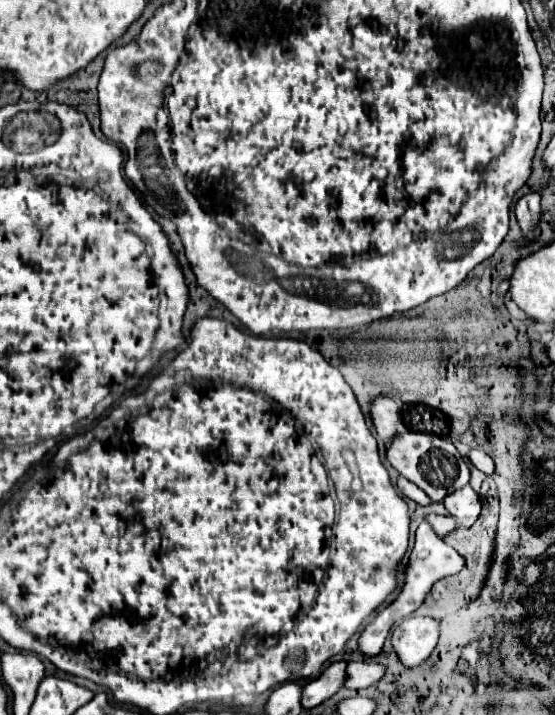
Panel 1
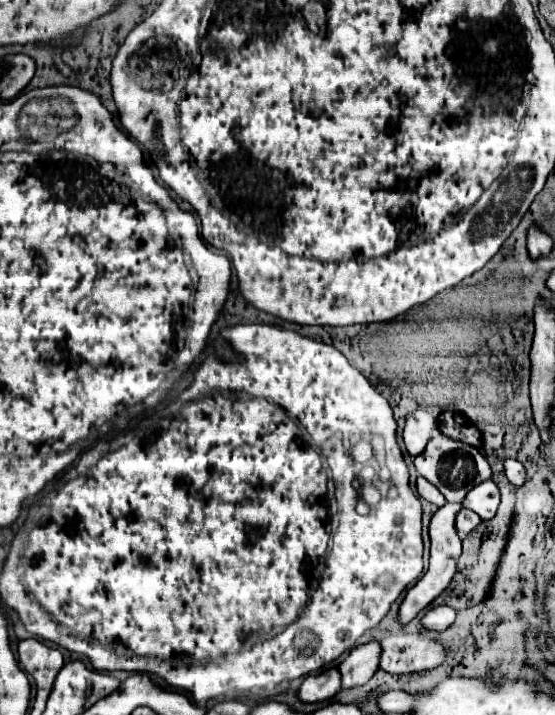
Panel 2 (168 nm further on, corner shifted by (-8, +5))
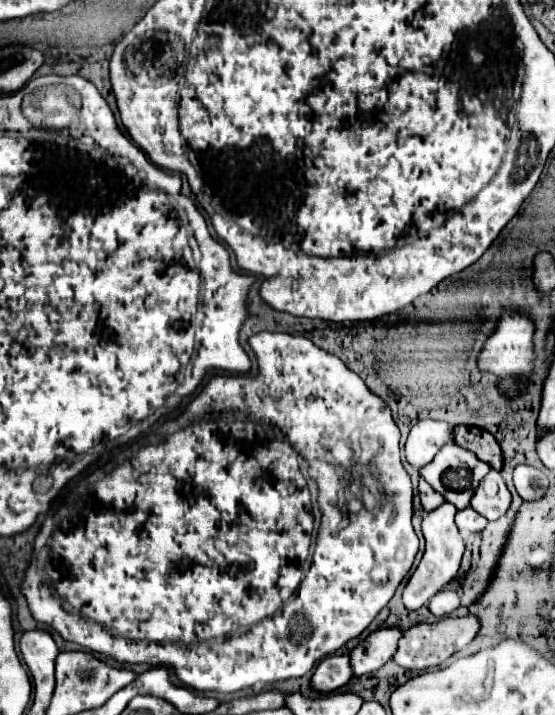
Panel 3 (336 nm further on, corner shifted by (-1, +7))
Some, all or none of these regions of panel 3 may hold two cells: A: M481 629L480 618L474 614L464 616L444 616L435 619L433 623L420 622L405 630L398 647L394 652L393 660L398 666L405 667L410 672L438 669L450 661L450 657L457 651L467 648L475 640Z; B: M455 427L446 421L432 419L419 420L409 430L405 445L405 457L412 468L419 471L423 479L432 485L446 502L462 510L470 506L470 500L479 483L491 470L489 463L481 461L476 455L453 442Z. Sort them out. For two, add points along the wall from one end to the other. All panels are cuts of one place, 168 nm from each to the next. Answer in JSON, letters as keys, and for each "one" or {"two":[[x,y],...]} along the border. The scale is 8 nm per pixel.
{"A":"one","B":{"two":[[452,442],[447,442],[431,461],[418,470]]}}

